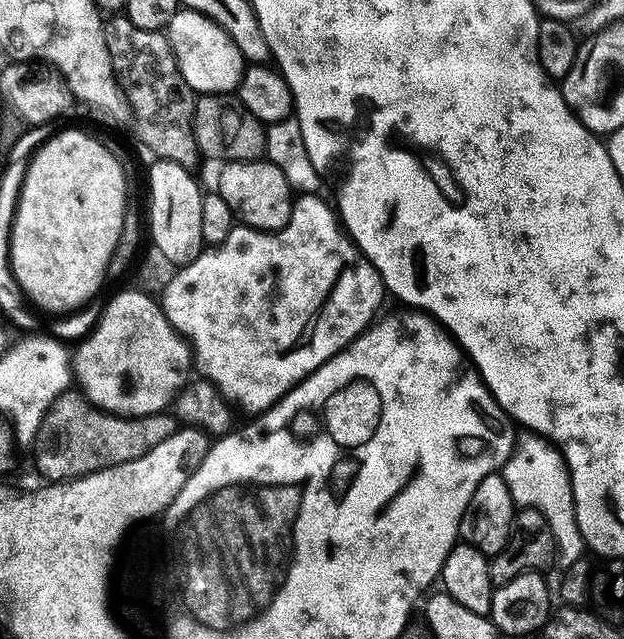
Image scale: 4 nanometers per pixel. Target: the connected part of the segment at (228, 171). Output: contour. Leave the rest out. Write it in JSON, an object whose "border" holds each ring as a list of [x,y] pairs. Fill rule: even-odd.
{"border":[[[267,158],[258,160],[229,160],[219,172],[217,191],[229,202],[236,221],[246,227],[260,230],[278,230],[283,227],[293,203],[293,191],[285,174]]]}

